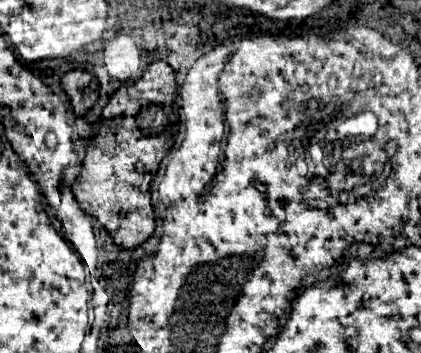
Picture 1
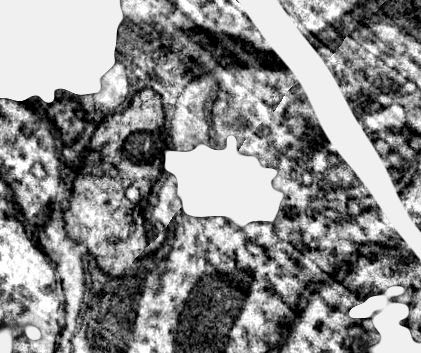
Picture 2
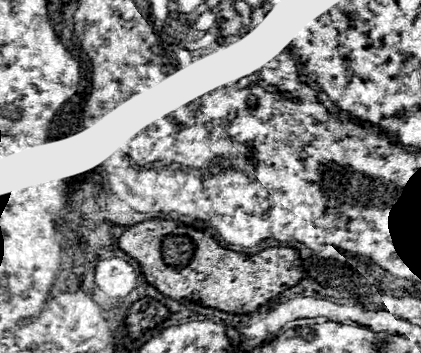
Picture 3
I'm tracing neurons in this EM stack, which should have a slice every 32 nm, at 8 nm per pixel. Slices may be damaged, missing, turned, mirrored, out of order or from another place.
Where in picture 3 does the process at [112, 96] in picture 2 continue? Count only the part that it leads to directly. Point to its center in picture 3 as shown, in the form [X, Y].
[115, 275]

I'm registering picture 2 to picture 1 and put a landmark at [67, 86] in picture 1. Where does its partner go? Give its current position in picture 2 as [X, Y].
[54, 115]

